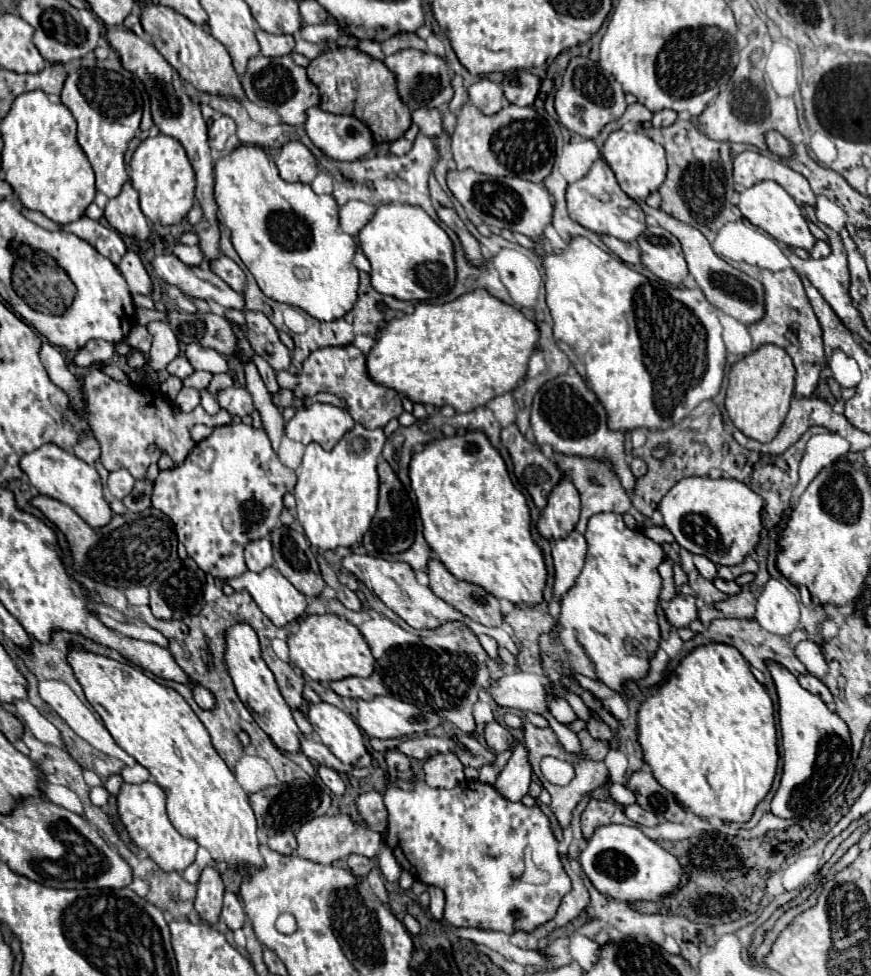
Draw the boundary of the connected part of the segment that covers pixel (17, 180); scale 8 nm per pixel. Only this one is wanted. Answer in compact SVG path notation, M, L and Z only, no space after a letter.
M29 91L19 95L7 117L1 121L1 137L3 137L3 161L1 169L5 171L5 181L13 187L19 201L25 209L41 211L45 217L59 225L67 225L85 215L85 209L95 199L95 175L93 169L75 139L75 119L63 103L51 103L43 91Z

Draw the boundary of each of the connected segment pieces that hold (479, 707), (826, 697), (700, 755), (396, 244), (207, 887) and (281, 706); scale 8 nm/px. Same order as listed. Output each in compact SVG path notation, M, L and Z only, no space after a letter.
M477 701L475 703L475 721L477 721L477 733L479 735L483 735L483 729L485 729L485 725L493 719L493 713L491 713L491 707L489 707L489 703L485 703L485 701Z
M799 675L799 683L803 685L803 689L807 689L809 693L815 693L817 697L821 697L823 699L823 703L833 711L835 709L835 703L833 703L833 697L831 697L831 693L829 693L829 689L823 685L823 681L819 681L817 677L813 677L813 675Z
M707 643L695 647L681 659L675 673L641 705L637 715L645 761L651 765L653 777L695 815L745 823L755 805L769 793L779 761L773 701L733 645Z
M403 203L379 205L375 217L359 231L357 237L373 267L371 285L377 293L391 295L401 301L433 301L455 287L457 273L453 243L421 207Z
M205 867L197 883L197 901L195 901L195 909L203 921L211 925L217 923L221 915L224 893L225 887L219 877L219 871L215 867Z
M239 621L225 629L225 665L227 665L229 677L235 685L239 699L247 705L247 709L251 709L255 723L273 739L273 743L281 751L301 753L303 733L299 731L287 701L283 701L283 695L279 693L275 675L271 673L271 669L267 669L267 665L261 657L261 647L259 647L255 629L251 625L247 625L245 621Z

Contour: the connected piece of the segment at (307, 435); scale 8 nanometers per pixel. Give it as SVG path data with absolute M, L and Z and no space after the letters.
M313 403L295 413L295 417L285 425L285 435L303 445L315 441L331 451L353 423L355 421L347 411L327 403Z

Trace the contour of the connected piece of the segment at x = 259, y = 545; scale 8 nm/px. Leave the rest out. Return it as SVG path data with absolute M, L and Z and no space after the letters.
M269 539L263 541L251 541L251 545L247 545L245 549L245 563L247 569L253 573L261 573L265 567L273 565L273 553L269 549Z

